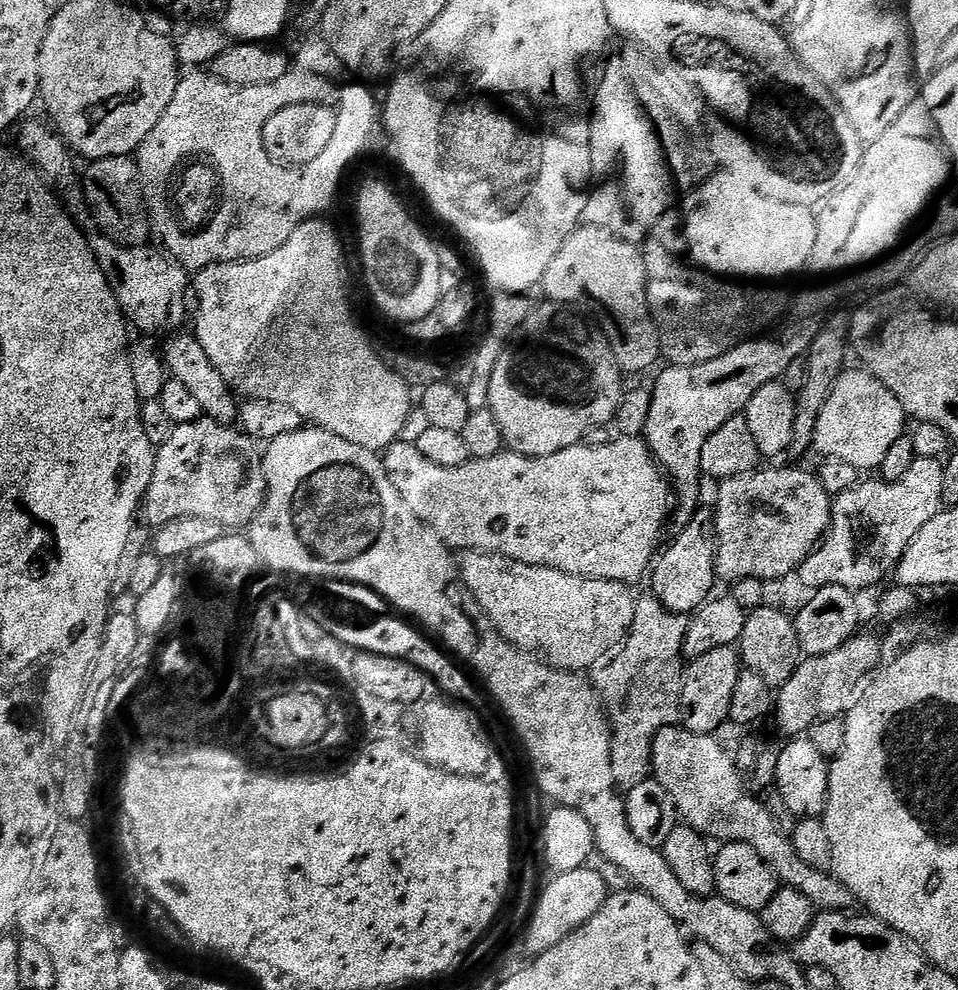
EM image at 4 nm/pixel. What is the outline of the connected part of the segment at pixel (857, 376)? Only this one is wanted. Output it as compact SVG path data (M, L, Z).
M860 366L851 368L841 372L834 382L818 414L811 447L852 468L876 468L899 442L906 413L902 402L898 402L896 395L873 372Z

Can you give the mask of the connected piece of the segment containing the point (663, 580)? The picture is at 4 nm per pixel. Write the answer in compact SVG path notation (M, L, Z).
M693 518L679 529L676 541L659 553L650 572L651 595L656 597L666 611L677 612L680 616L697 612L713 595L712 582L716 582L718 578L715 573L715 553L709 533L708 536L704 533L704 528L698 521L699 519Z

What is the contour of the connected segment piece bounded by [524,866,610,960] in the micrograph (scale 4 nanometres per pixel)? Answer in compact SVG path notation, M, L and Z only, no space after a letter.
M585 866L578 870L562 872L551 877L553 880L544 888L536 909L530 913L532 936L528 936L528 948L524 948L524 956L536 959L532 952L539 956L546 954L558 942L562 942L571 932L577 932L582 925L590 922L602 910L602 906L609 898L610 889L600 872L595 872L592 866Z

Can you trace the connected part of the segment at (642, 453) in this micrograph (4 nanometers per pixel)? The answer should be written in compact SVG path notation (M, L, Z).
M400 438L387 445L382 456L386 474L398 486L398 494L402 494L402 502L406 502L406 506L410 506L410 510L414 510L417 518L423 524L427 524L448 545L449 549L495 552L497 556L508 556L511 560L522 560L527 564L538 566L550 566L580 576L595 576L597 580L618 580L621 584L629 586L635 585L635 580L640 580L643 576L645 579L649 575L657 559L658 549L661 547L660 531L663 530L664 523L670 520L670 504L668 508L668 492L664 489L665 477L643 439L616 438L613 444L579 442L560 448L557 452L543 454L502 450L490 458L469 458L462 466L440 466L438 462L430 462L430 458L426 458L426 454L422 454L422 450L415 443L407 444L405 440Z

